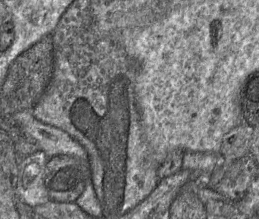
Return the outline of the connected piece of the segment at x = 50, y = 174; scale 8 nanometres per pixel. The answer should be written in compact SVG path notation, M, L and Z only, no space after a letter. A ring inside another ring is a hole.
M59 155L50 158L46 165L44 183L51 201L75 203L90 180L89 159Z

